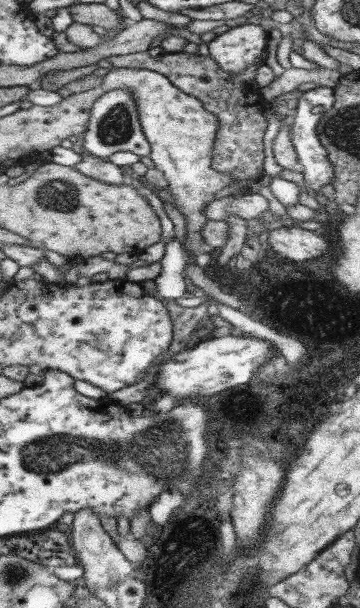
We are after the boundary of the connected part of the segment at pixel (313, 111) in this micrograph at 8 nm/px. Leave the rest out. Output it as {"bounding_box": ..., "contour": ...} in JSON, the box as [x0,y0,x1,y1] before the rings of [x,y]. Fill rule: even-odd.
{"bounding_box":[291,86,334,193],"contour":[[[319,86],[308,89],[300,96],[295,103],[294,119],[291,120],[294,150],[297,154],[299,170],[304,178],[306,190],[313,193],[314,190],[321,190],[322,186],[331,183],[334,178],[334,168],[327,158],[327,150],[318,140],[317,128],[320,124],[321,116],[327,113],[334,103],[333,89]]]}

